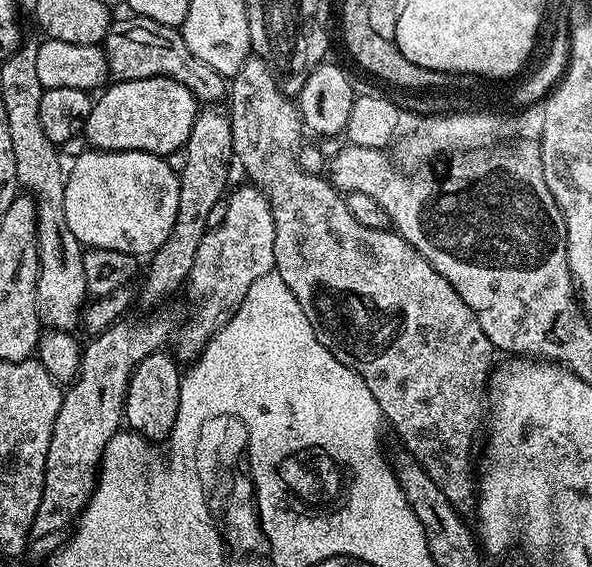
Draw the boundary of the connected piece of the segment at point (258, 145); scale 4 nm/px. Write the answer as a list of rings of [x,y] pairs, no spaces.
[[[250,56],[242,64],[242,68],[238,68],[236,75],[230,79],[230,101],[227,103],[226,110],[232,120],[232,152],[235,161],[238,166],[240,162],[241,168],[248,173],[247,181],[268,197],[268,203],[272,209],[274,216],[274,260],[276,261],[274,273],[282,276],[286,288],[290,288],[290,292],[294,292],[298,304],[302,304],[302,312],[306,312],[306,320],[310,320],[317,340],[334,357],[342,360],[342,364],[346,364],[355,374],[362,376],[366,388],[370,388],[374,400],[378,400],[378,408],[384,413],[391,429],[393,426],[397,436],[404,441],[403,449],[415,458],[416,463],[428,473],[430,480],[434,480],[434,484],[438,484],[438,488],[442,488],[442,492],[446,492],[446,500],[450,500],[461,515],[471,515],[474,510],[474,499],[478,494],[478,478],[474,473],[474,466],[472,470],[472,449],[475,448],[480,433],[482,438],[486,430],[486,403],[490,398],[490,375],[494,369],[494,361],[492,362],[494,348],[490,344],[490,340],[486,340],[486,332],[482,332],[482,324],[478,324],[476,313],[466,304],[466,300],[462,300],[460,293],[432,267],[430,260],[422,257],[404,237],[391,229],[375,230],[374,228],[366,228],[366,224],[358,224],[358,220],[354,220],[354,216],[350,216],[350,208],[346,208],[345,195],[337,190],[327,177],[311,174],[300,167],[298,164],[298,152],[302,145],[300,111],[297,103],[280,90],[277,75],[267,62],[263,62],[258,57]]]

